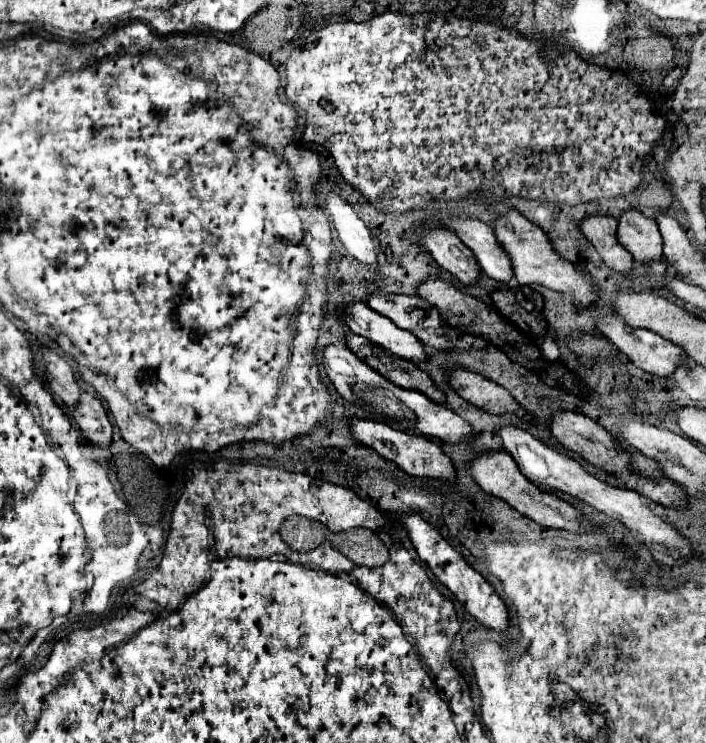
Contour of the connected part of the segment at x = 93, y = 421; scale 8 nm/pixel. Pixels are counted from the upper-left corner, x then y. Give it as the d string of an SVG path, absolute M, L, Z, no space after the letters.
M91 393L81 395L81 401L73 411L73 421L77 423L89 445L99 445L99 447L111 445L113 427L103 403L95 395Z

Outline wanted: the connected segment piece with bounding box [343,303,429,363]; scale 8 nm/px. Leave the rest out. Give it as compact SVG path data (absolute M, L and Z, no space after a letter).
M365 303L347 305L343 311L343 321L353 333L367 337L395 357L403 357L413 363L425 363L429 359L423 343L413 333L399 329L391 319L379 315Z

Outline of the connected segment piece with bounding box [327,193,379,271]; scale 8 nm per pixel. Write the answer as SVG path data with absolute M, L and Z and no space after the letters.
M329 193L327 195L327 213L331 215L333 225L339 233L339 239L345 245L345 249L349 251L349 255L353 259L357 259L359 263L363 263L369 271L377 271L379 263L377 263L375 243L371 239L369 229L365 227L361 217L355 213L355 209L347 201L343 201L339 195Z

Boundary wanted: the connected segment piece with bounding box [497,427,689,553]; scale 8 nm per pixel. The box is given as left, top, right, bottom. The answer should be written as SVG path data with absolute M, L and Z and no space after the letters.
M503 427L499 433L497 433L501 439L503 439L503 445L507 449L507 453L515 459L515 463L519 465L519 471L535 485L547 485L551 489L559 489L563 493L569 493L573 495L575 499L581 499L585 503L589 503L591 507L595 507L597 511L621 521L625 527L637 531L645 545L651 545L653 541L657 543L665 543L665 545L671 545L671 547L679 547L683 553L687 553L685 547L687 541L671 529L671 525L663 523L657 515L653 515L647 505L645 505L645 499L631 491L631 489L621 489L621 487L613 487L605 481L599 481L595 475L591 475L589 471L585 471L585 467L581 463L577 463L573 457L565 455L565 453L559 453L557 449L553 449L551 445L535 439L529 431L523 431L523 429L517 429L517 427Z

